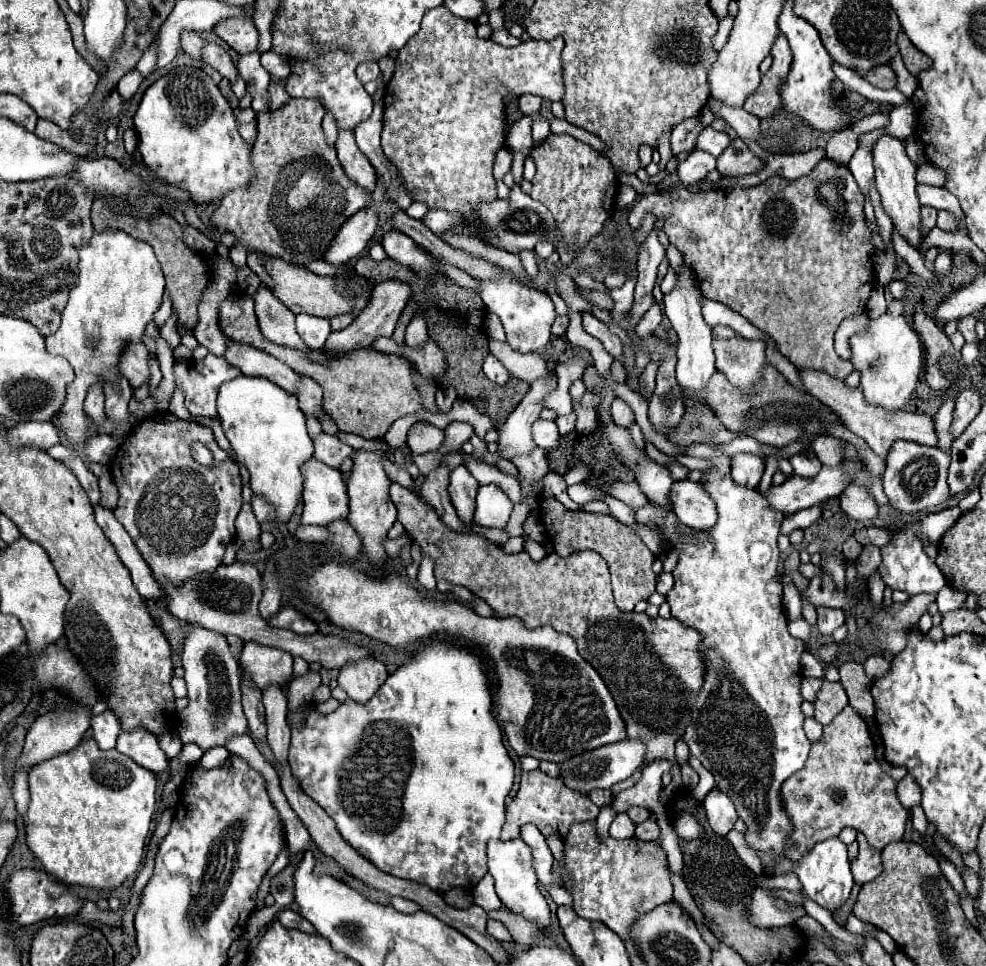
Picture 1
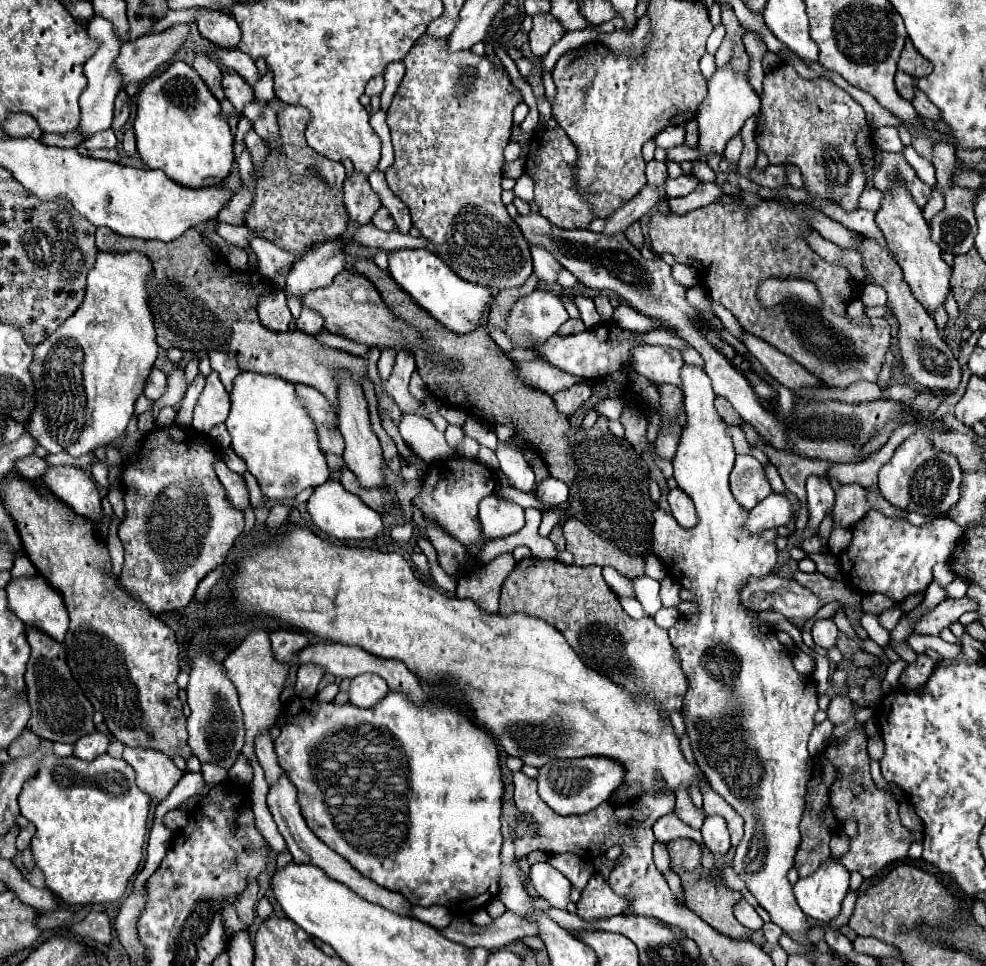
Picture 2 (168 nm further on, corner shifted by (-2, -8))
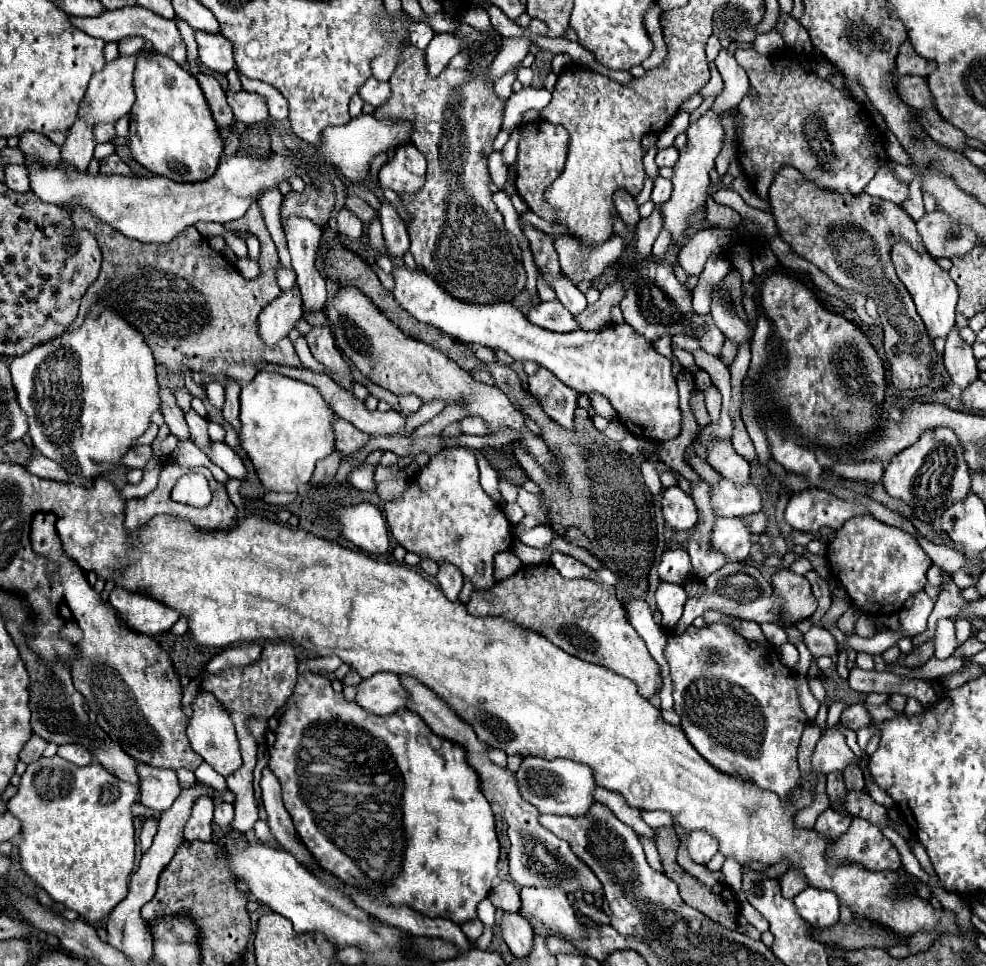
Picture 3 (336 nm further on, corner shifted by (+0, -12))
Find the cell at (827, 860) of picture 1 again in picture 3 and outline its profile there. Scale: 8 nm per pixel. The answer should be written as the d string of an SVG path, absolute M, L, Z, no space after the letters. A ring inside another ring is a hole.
M810 886L810 890L804 890L794 898L794 904L812 928L828 928L838 922L840 900L834 892Z

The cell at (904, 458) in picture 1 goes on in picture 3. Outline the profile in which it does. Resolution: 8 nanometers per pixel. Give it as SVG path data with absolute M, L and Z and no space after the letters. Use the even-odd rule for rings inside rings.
M950 428L924 432L916 444L890 460L890 464L884 468L882 486L888 496L906 502L922 522L938 522L950 504L962 500L966 492L970 492L968 464L954 432L950 432Z

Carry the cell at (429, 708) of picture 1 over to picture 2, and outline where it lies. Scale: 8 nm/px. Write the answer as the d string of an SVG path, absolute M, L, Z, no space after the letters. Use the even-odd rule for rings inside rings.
M390 692L380 704L374 708L358 708L354 704L336 704L336 702L320 702L318 698L298 698L294 696L286 706L286 724L280 726L280 736L274 740L274 752L278 756L280 768L286 772L288 780L298 790L298 804L308 828L334 852L344 856L362 876L374 880L376 884L396 890L404 894L412 906L450 906L448 910L456 916L466 916L470 910L476 912L486 906L498 894L498 878L500 878L500 848L502 848L502 832L500 832L500 814L502 814L502 774L498 748L488 732L480 726L472 724L458 708L438 704L434 700L424 706L412 704L404 694Z

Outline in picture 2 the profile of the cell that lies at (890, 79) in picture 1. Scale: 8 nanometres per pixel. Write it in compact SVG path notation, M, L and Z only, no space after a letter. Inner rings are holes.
M896 72L896 90L904 100L912 100L914 90L916 90L914 76L908 76L906 72Z

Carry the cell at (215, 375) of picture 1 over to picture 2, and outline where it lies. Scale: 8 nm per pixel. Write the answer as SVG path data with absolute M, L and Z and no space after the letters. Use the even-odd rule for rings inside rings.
M210 372L206 378L206 388L194 408L194 428L212 428L228 418L230 412L230 396L222 386L216 372Z

